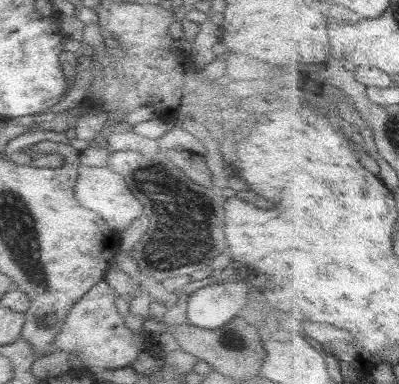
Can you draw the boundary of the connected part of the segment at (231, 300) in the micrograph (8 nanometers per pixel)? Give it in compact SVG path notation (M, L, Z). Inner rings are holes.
M209 283L187 298L187 325L201 330L219 329L236 317L247 302L243 283Z

